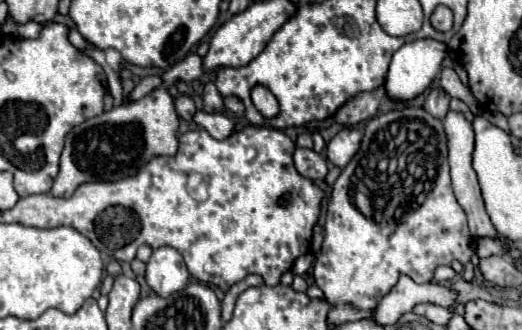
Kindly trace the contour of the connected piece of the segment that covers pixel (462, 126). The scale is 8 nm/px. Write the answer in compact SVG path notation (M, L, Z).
M450 110L448 116L444 118L444 130L448 136L448 162L450 162L450 176L452 176L452 188L454 194L460 202L460 206L466 210L468 214L468 226L474 238L482 238L482 236L496 236L496 228L492 226L486 210L484 210L484 200L480 194L480 186L478 186L478 178L476 172L472 168L472 150L474 150L474 130L472 130L472 122L462 114L462 112L454 112Z

